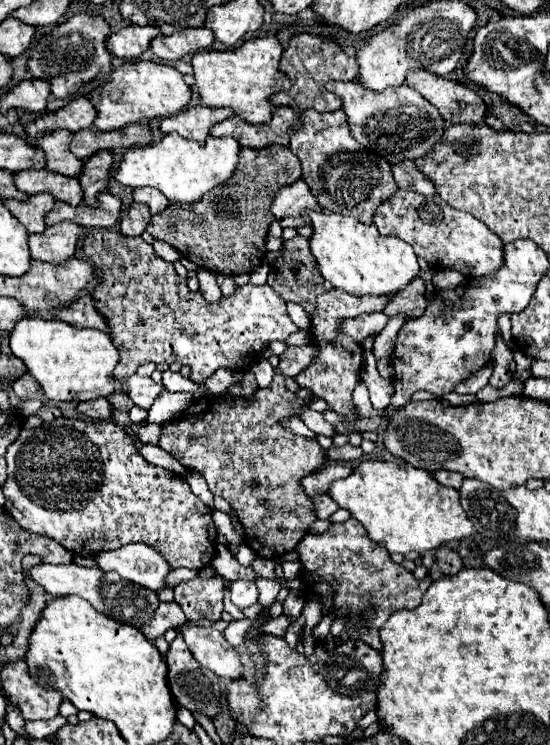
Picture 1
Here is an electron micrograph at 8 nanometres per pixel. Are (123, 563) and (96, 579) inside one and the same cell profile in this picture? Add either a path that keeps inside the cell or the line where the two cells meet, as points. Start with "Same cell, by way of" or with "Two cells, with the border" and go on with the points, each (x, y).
Two cells, with the border (101, 569), (104, 572), (117, 572), (117, 575), (120, 575), (124, 580), (140, 584), (144, 588), (157, 592)

